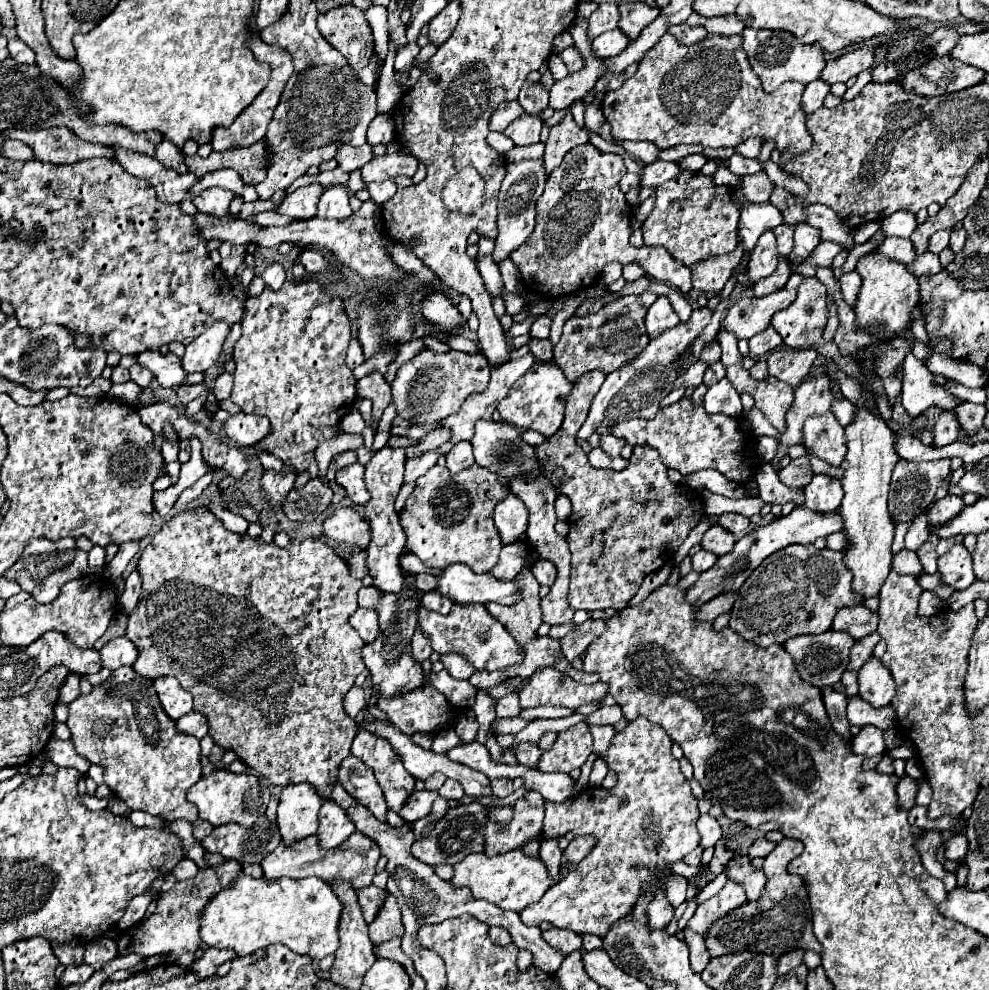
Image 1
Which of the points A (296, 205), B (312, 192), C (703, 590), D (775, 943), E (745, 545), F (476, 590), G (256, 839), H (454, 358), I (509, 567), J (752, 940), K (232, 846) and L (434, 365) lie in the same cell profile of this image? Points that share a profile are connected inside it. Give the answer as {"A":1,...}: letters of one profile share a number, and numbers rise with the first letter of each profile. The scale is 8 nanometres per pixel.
{"A":1,"B":1,"C":2,"D":3,"E":2,"F":4,"G":5,"H":6,"I":7,"J":3,"K":5,"L":6}

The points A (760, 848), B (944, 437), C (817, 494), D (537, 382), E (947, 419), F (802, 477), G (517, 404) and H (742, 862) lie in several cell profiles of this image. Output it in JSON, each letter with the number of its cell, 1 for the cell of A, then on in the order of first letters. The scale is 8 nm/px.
{"A":1,"B":2,"C":3,"D":4,"E":2,"F":5,"G":4,"H":6}

